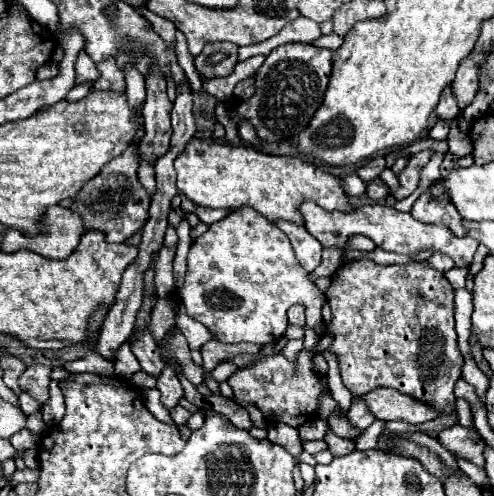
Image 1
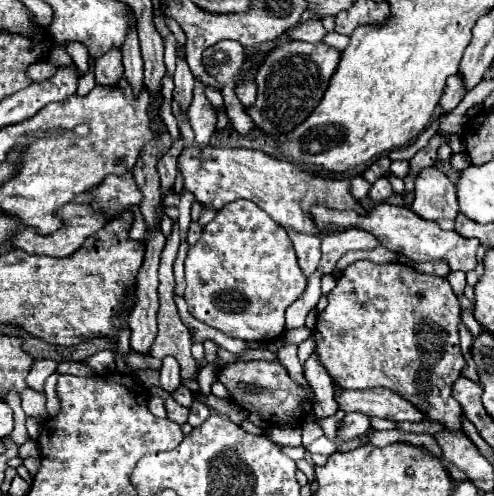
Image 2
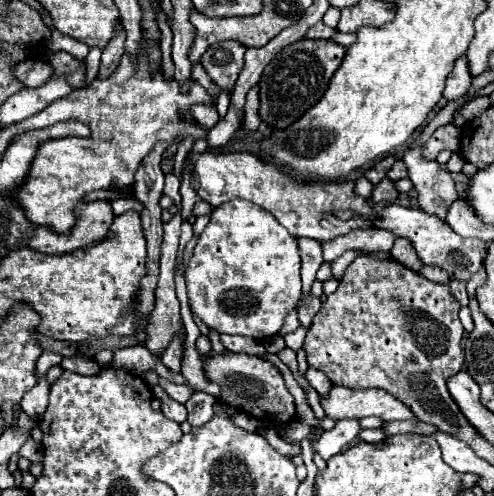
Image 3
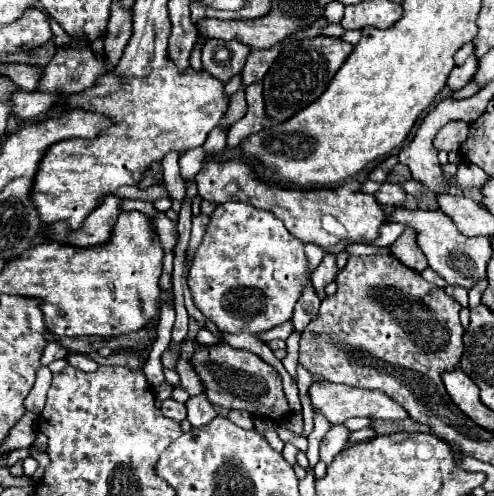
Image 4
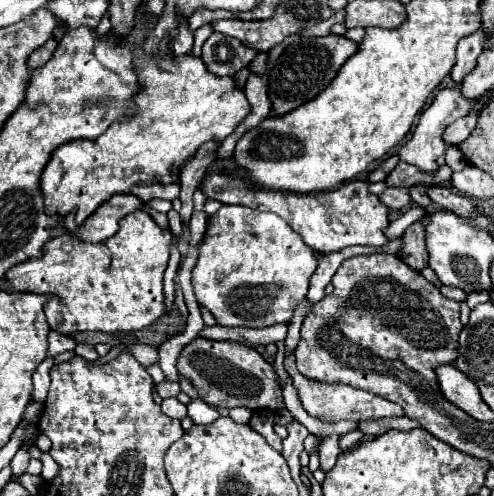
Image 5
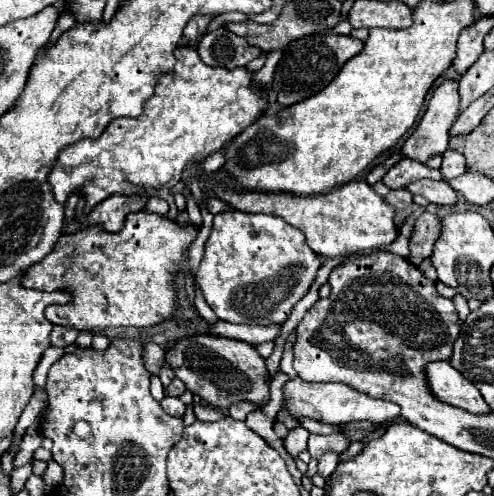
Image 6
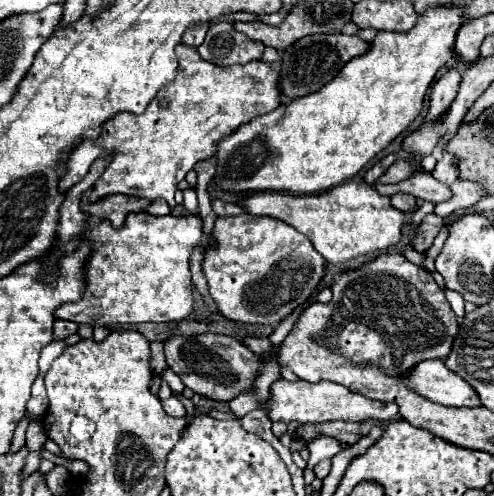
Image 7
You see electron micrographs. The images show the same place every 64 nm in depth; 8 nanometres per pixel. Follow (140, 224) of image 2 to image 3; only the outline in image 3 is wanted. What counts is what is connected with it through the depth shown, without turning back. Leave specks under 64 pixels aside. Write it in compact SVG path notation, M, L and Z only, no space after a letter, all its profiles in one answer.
M121 198L112 201L112 209L114 214L120 215L128 210L134 210L138 213L144 209L144 206L135 198Z

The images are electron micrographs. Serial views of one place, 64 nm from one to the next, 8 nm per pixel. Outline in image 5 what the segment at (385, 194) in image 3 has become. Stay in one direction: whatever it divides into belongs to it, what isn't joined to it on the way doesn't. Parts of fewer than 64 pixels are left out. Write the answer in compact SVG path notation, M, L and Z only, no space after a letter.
M388 188L382 196L380 196L380 200L388 206L388 208L392 208L392 210L404 210L404 208L408 208L410 206L410 192L406 190L406 188Z

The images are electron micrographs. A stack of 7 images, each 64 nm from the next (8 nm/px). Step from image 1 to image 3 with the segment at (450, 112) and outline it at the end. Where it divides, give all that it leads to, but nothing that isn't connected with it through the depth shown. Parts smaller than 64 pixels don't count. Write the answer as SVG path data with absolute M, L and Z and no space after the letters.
M466 54L460 56L454 64L454 70L450 72L448 80L446 80L446 90L444 90L444 96L448 100L456 100L460 98L468 88L470 88L470 82L472 82L472 74L470 74L470 68L468 68L468 60L466 60Z

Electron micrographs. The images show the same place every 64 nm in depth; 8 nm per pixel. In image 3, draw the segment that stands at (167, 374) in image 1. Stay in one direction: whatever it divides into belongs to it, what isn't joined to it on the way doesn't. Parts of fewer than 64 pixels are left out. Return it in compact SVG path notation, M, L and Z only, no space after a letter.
M180 336L172 338L172 342L168 344L168 348L164 350L162 354L162 362L174 370L174 372L180 372L180 360L182 360L182 344L180 344Z

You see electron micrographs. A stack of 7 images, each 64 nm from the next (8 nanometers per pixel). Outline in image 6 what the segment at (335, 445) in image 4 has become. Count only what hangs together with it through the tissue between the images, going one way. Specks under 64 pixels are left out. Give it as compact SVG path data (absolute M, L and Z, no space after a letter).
M324 454L324 456L318 460L318 474L320 474L322 478L328 478L328 476L334 472L336 464L338 464L338 454Z

